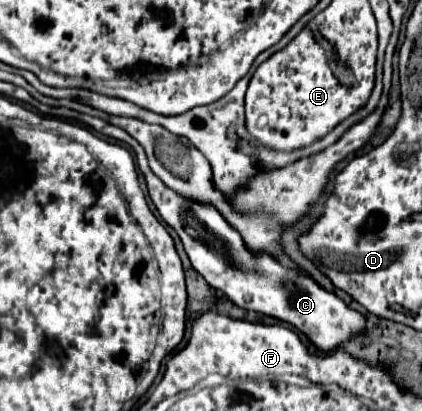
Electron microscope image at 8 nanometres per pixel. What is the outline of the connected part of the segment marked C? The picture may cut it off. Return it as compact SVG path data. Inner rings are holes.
M62 109L62 117L82 121L84 125L92 127L94 131L108 135L108 137L114 137L118 141L124 141L134 149L136 159L138 159L138 167L146 177L150 199L156 205L160 217L180 235L184 249L186 249L186 255L192 261L192 267L214 289L224 291L232 303L236 303L242 309L270 315L274 319L290 323L292 327L302 331L318 351L324 351L324 353L336 349L338 345L342 345L342 343L346 343L358 335L364 335L364 331L368 329L368 321L360 311L350 309L338 295L328 293L314 279L300 275L296 271L288 271L286 267L280 267L272 257L268 257L268 255L254 257L244 247L240 233L236 229L232 229L214 207L194 203L194 215L188 215L192 201L176 195L172 189L168 189L152 173L152 169L148 167L148 157L146 157L142 145L134 137L130 137L124 129L114 127L114 125L110 125L98 117L82 115L82 113L72 109Z

